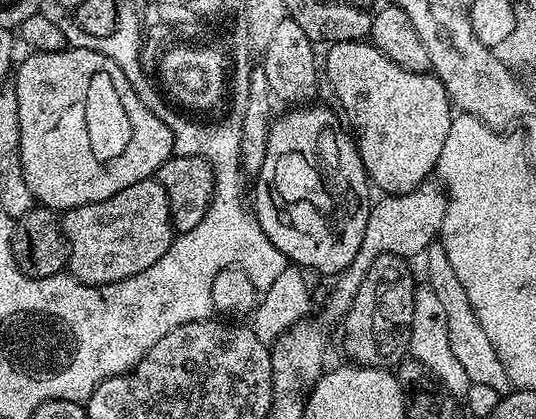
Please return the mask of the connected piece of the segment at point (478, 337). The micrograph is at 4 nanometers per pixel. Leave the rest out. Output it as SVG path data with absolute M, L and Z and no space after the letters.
M439 242L432 243L424 253L424 259L426 259L425 281L444 307L450 350L453 351L454 358L466 369L466 378L470 378L472 384L491 386L501 394L513 391L512 379L506 374L506 366L502 366L494 346L490 346L490 338L486 338L486 330L482 330L474 314L474 306L470 306L470 298L466 298L466 290L458 279L458 274L454 274L450 258L446 258L444 245Z

